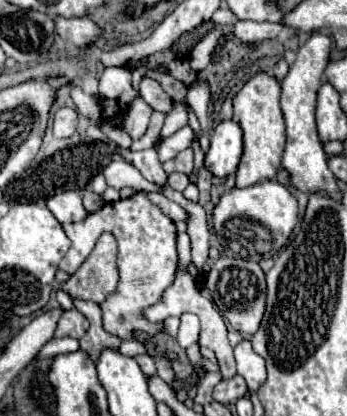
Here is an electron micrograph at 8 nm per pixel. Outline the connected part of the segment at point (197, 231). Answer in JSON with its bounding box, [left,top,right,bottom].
[163,186,211,272]

